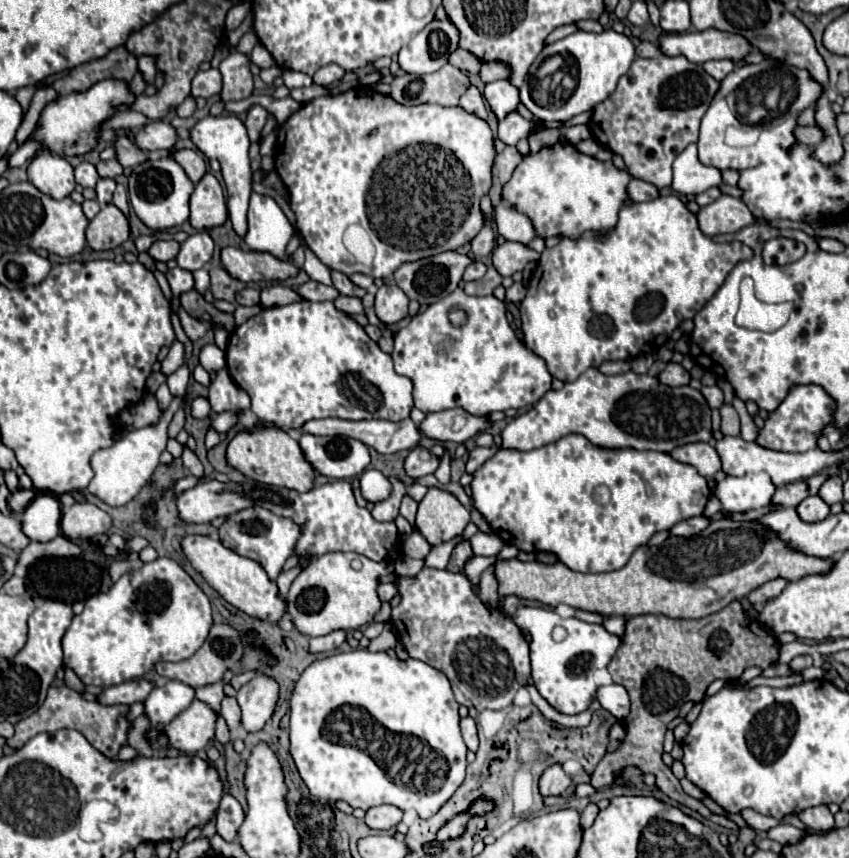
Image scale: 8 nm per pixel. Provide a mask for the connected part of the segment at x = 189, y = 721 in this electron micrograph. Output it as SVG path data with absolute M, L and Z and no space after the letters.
M194 699L188 709L184 709L172 723L168 723L168 727L162 729L162 733L168 739L168 747L194 755L214 737L214 725L216 713L202 701Z

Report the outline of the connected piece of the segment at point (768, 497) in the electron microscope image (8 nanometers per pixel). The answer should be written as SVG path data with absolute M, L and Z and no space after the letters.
M748 473L744 477L726 477L726 479L718 481L712 495L720 499L724 511L744 513L744 511L750 511L750 509L760 509L760 507L770 505L774 491L776 491L776 487L772 485L772 481L766 473Z

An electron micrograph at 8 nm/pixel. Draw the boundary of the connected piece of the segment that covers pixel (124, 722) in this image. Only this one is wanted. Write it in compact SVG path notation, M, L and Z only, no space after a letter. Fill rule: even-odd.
M66 685L50 687L40 709L34 711L32 715L20 719L20 723L14 725L14 729L16 729L14 737L8 739L6 743L14 749L20 749L28 739L32 739L34 735L38 735L42 731L56 731L60 727L68 727L68 729L80 731L102 755L106 755L108 759L116 759L120 747L128 743L126 735L128 735L128 729L132 727L132 723L128 721L128 711L130 711L128 705L108 707L108 705L100 705L98 701L86 701L80 697L80 693L68 689ZM92 725L98 725L98 729L92 729Z

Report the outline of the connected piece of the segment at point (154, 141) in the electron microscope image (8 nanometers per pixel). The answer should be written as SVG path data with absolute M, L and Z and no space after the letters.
M152 121L134 135L134 143L140 149L174 149L178 133L170 121Z

